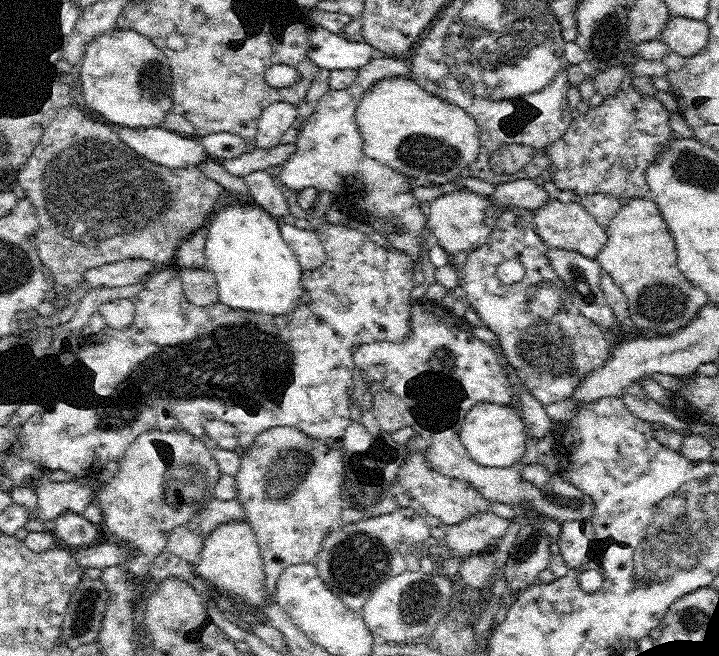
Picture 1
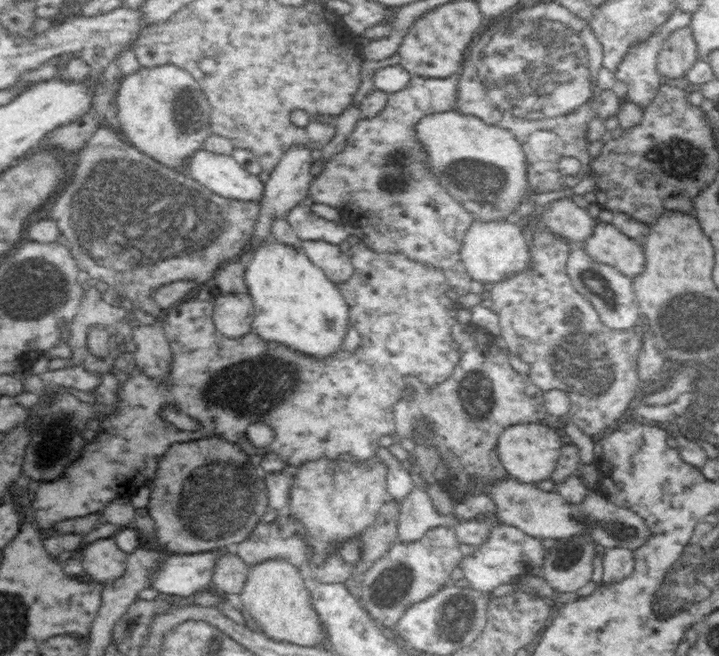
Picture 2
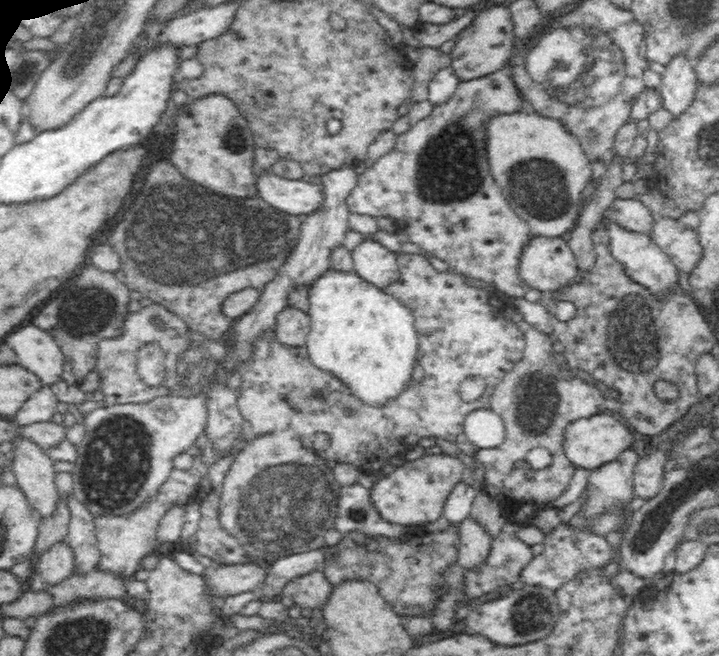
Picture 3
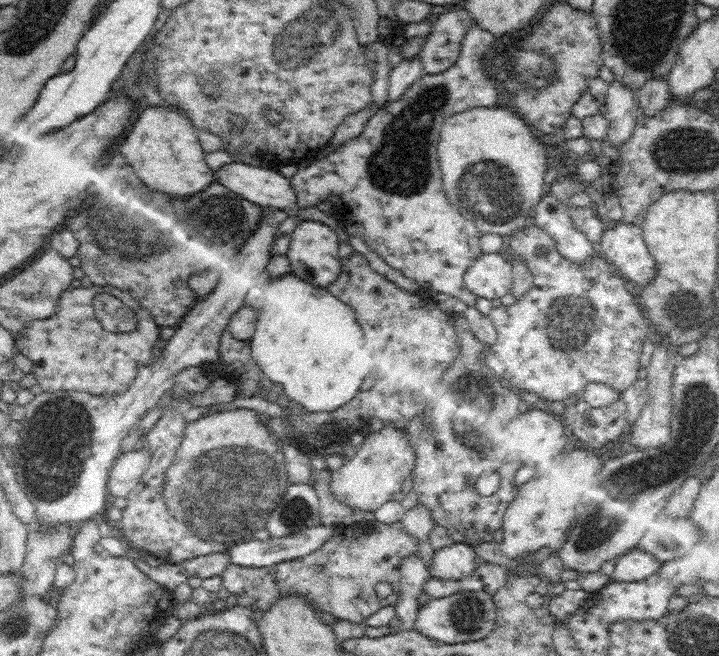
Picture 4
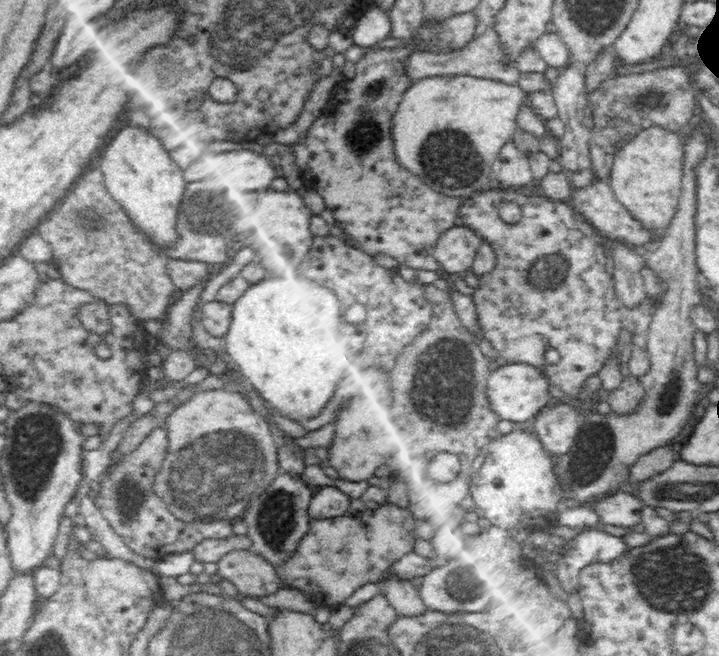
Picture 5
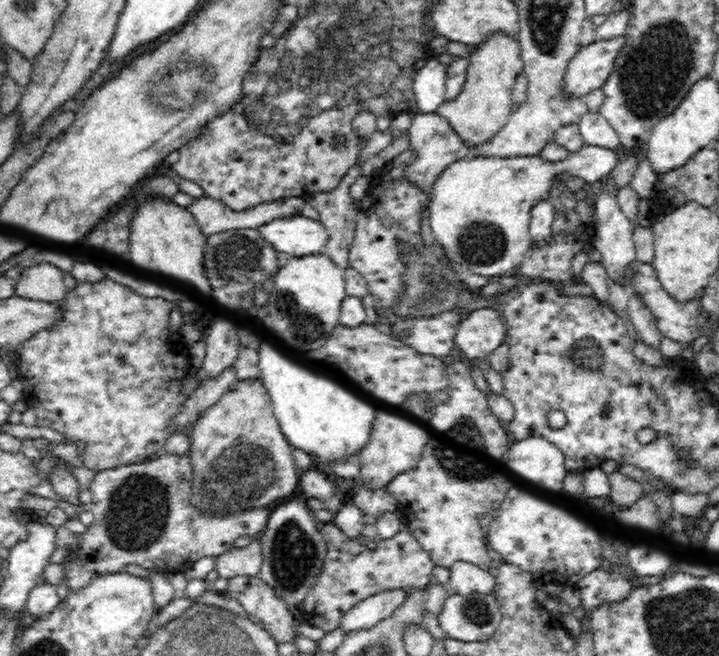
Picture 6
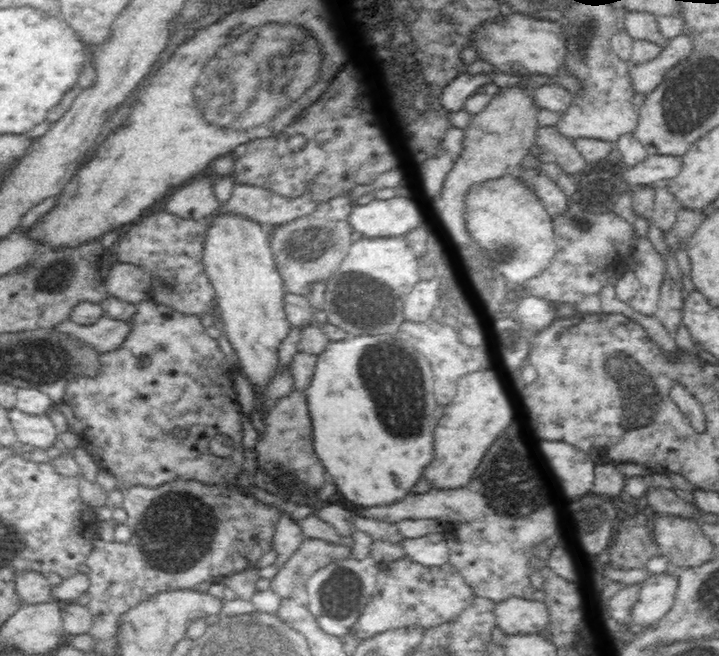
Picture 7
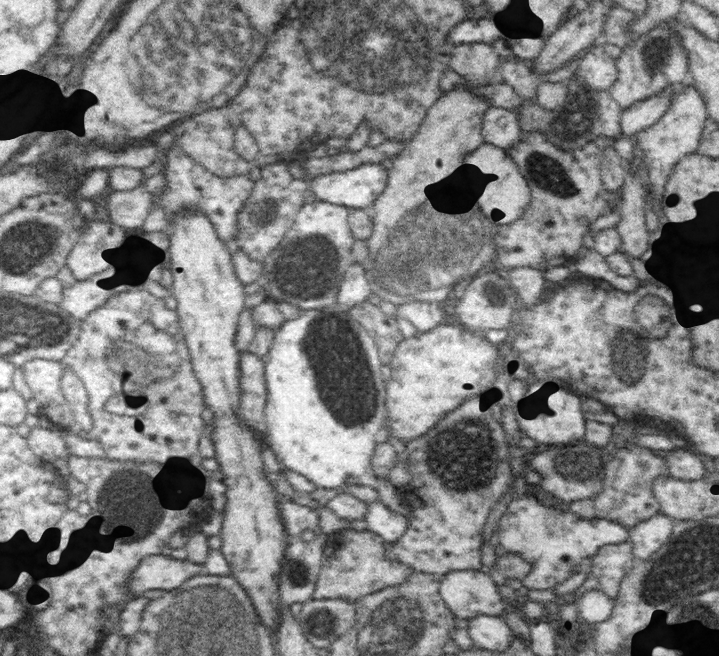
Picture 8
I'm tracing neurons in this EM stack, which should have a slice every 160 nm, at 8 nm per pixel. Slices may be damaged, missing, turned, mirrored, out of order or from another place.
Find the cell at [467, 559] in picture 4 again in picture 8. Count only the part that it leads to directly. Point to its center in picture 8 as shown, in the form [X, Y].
[469, 594]

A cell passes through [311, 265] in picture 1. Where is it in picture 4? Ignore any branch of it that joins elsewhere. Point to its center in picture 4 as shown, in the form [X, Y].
[314, 252]

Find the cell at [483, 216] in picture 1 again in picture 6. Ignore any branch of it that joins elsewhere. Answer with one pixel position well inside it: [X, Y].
[482, 332]

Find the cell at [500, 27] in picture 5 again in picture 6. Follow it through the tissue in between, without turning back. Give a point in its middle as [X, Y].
[591, 67]

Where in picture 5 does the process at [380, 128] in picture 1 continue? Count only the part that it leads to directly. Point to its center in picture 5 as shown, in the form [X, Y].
[448, 130]

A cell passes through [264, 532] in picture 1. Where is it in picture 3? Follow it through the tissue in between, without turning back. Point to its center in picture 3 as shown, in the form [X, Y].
[412, 494]

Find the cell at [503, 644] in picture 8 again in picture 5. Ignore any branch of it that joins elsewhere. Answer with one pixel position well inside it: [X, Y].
[462, 586]

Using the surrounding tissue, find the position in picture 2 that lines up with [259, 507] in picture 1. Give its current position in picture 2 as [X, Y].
[293, 528]

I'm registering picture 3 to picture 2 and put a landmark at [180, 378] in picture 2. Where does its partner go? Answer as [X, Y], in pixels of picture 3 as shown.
[239, 392]

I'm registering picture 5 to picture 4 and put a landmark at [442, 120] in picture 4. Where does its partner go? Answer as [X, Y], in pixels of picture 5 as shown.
[399, 87]

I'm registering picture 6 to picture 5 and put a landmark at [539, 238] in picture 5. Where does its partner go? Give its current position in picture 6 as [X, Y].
[568, 320]

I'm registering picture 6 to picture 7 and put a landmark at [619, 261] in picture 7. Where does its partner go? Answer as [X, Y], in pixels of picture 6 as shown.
[588, 247]

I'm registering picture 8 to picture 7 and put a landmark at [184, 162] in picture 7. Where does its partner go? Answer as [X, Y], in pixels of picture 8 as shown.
[131, 133]

